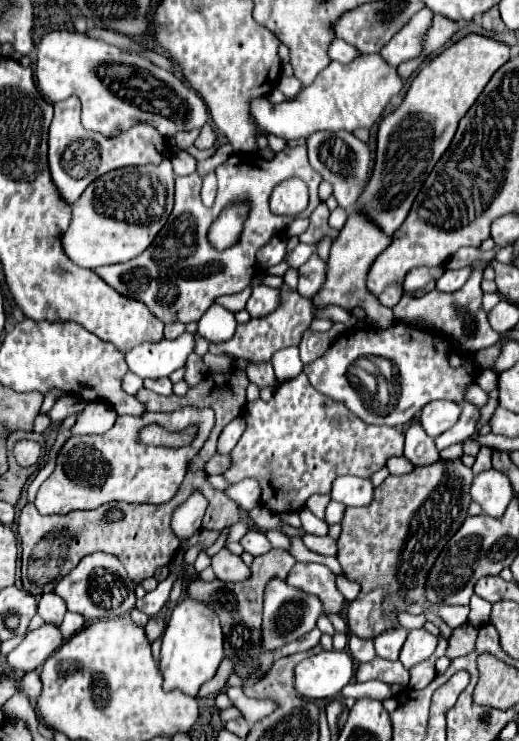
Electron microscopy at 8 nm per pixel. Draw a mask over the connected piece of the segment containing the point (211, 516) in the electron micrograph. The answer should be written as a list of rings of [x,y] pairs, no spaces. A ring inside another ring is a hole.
[[[212,489],[212,504],[209,504],[202,520],[202,527],[207,529],[224,529],[240,521],[240,507],[228,499],[222,491]]]

